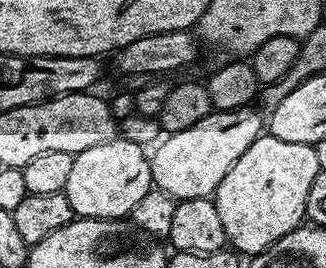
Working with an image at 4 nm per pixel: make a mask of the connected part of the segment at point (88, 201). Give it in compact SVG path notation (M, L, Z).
M117 138L102 142L102 146L90 146L75 153L74 167L66 182L63 194L70 202L77 217L90 220L119 220L127 217L146 198L152 183L152 162L140 144Z

